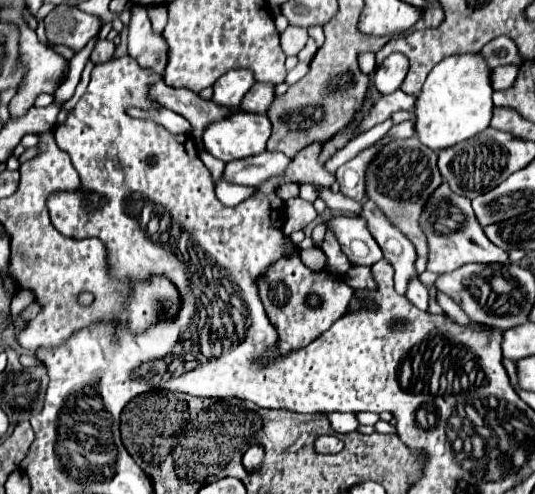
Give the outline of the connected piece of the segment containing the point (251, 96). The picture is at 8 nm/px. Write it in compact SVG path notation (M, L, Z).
M255 83L243 97L241 109L249 111L249 113L265 113L269 109L269 105L273 103L273 99L275 99L275 85Z

